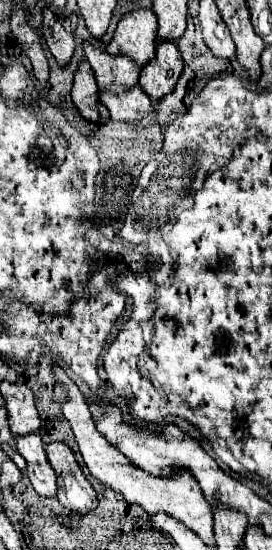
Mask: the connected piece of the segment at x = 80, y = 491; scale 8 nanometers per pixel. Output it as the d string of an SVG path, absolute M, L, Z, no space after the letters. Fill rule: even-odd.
M49 443L47 459L57 473L57 499L63 507L75 513L89 513L97 507L97 493L83 475L73 451L65 443Z

